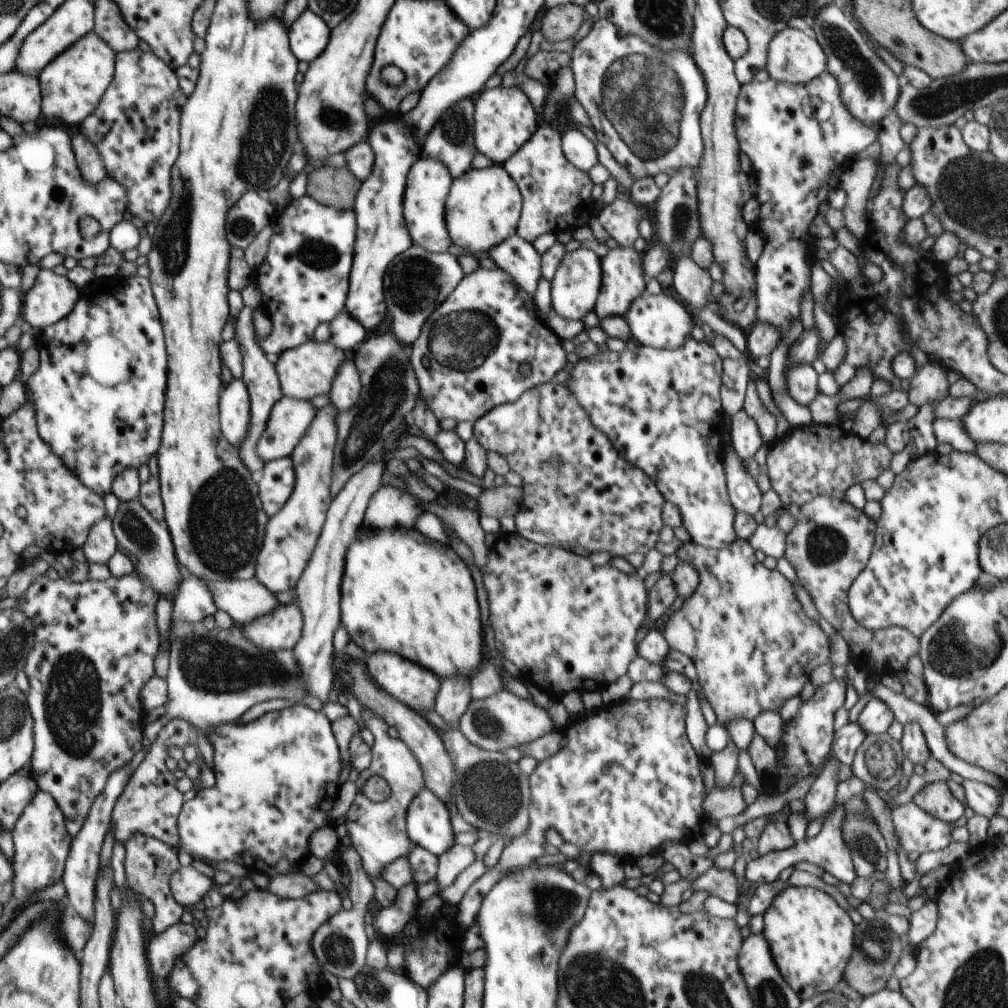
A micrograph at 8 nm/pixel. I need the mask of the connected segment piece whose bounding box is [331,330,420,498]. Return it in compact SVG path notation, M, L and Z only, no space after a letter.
M389 333L370 336L360 342L350 354L360 377L360 400L348 412L336 414L336 445L332 468L332 498L338 496L342 486L372 460L381 455L386 440L409 420L420 388L410 363L411 349L406 348L398 336Z

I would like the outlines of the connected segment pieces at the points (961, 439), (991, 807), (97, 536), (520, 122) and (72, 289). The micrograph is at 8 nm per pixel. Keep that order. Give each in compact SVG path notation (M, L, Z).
M935 418L932 428L937 444L950 444L956 452L966 452L966 454L976 452L975 442L966 434L966 428L962 426L962 419Z
M965 779L961 784L964 788L963 802L970 807L975 814L992 818L998 814L1001 808L1002 797L996 788L990 784Z
M106 516L90 530L89 539L81 548L87 563L108 565L108 560L117 550L117 540L114 536L112 521Z
M500 85L490 90L483 89L474 99L474 144L481 154L484 154L495 164L504 164L512 154L520 150L520 146L530 141L530 136L537 130L538 116L534 106L522 90L516 87Z
M41 268L34 285L26 292L23 322L41 331L47 329L73 313L80 299L79 288L66 276Z

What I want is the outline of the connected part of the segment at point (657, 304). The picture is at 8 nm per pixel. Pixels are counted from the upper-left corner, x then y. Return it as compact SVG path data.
M647 291L642 292L642 296L630 302L623 317L628 324L633 341L646 347L667 350L680 348L686 342L686 338L691 336L693 327L698 323L695 316L691 315L680 301L667 296L664 291L656 296Z

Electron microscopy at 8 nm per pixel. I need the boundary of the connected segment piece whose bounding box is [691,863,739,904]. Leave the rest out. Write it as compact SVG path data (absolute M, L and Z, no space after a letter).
M714 863L693 880L691 886L692 892L707 891L710 896L718 896L729 904L736 904L738 900L737 878L733 870L719 870Z

